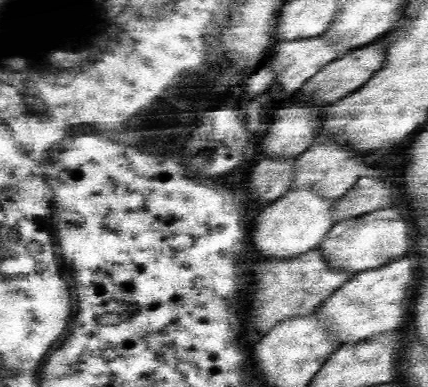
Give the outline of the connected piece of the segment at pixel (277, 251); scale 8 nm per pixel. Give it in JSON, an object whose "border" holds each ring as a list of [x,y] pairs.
{"border":[[[291,189],[283,198],[265,208],[251,226],[253,246],[271,258],[291,258],[297,254],[317,249],[328,234],[333,221],[333,206],[336,199],[328,199],[311,189]]]}

